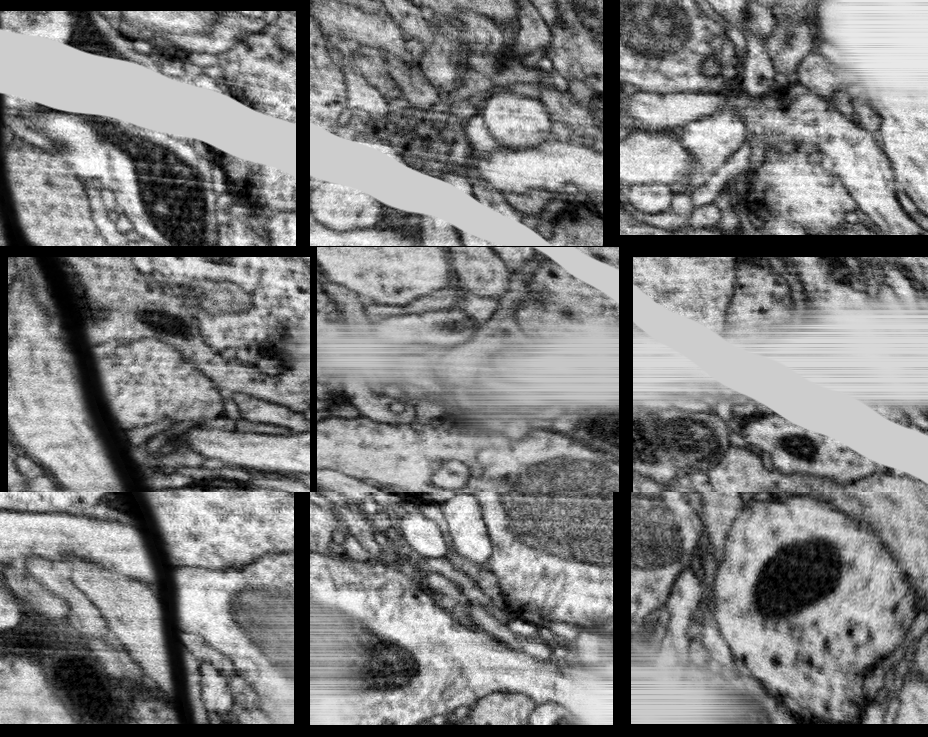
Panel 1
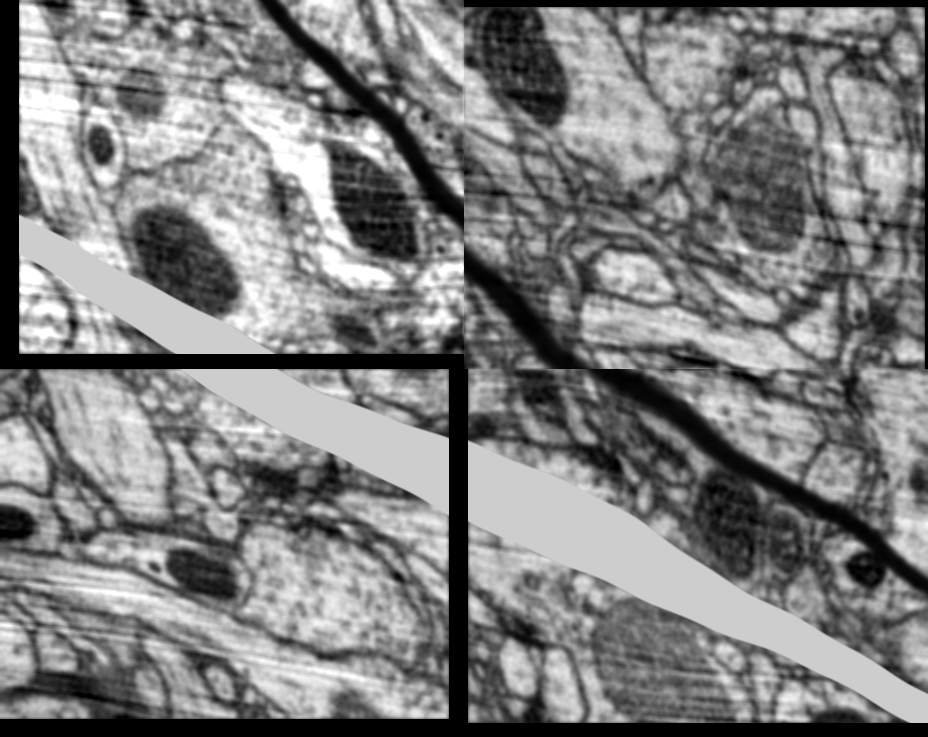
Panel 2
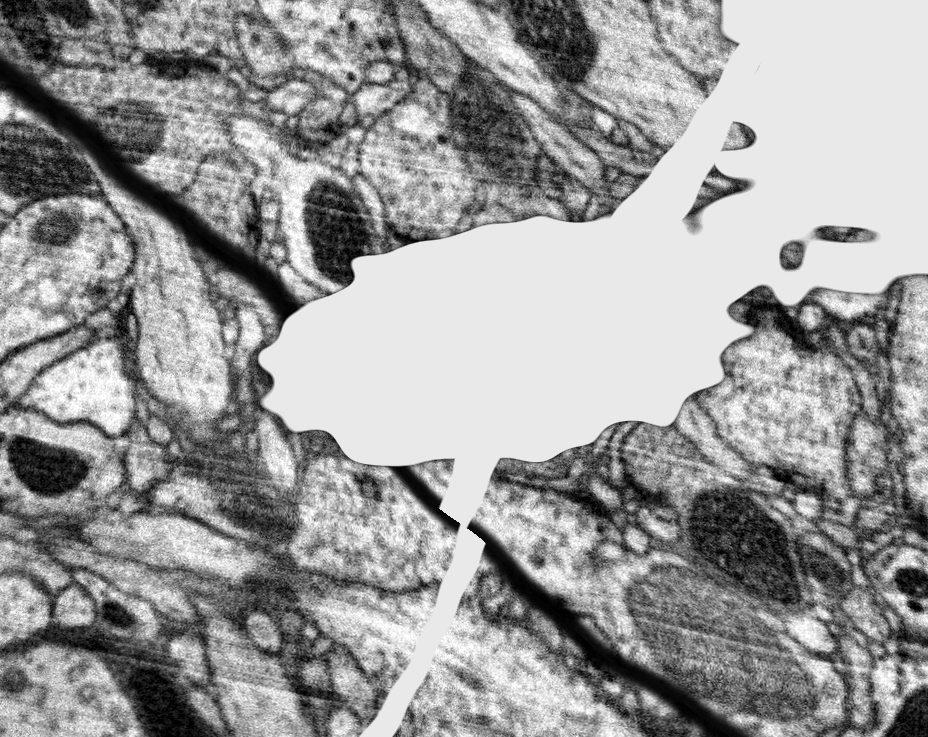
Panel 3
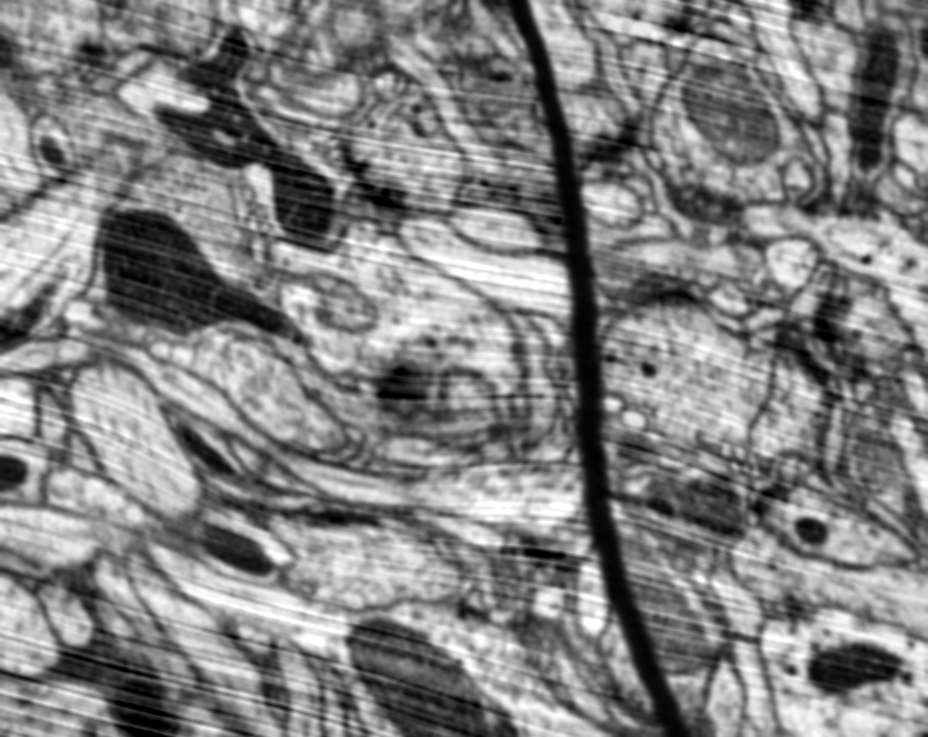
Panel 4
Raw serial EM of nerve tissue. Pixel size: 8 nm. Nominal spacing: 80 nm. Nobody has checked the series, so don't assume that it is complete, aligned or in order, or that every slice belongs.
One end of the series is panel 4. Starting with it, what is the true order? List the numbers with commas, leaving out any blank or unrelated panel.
4, 1, 2, 3

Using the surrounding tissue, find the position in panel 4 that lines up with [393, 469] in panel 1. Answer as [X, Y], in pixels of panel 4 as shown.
[534, 513]

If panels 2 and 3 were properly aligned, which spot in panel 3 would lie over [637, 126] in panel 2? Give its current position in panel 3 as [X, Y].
[655, 81]

